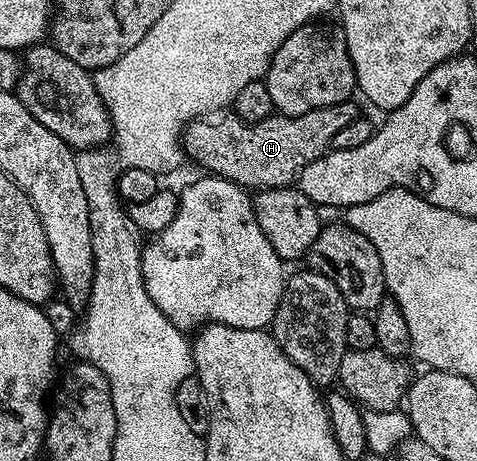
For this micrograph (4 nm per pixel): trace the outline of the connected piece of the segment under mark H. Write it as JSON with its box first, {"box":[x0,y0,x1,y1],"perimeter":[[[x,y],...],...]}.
{"box":[183,99,359,190],"perimeter":[[[350,99],[343,103],[331,103],[331,107],[319,107],[315,111],[307,111],[307,115],[298,117],[274,115],[257,121],[254,125],[249,125],[243,119],[239,119],[232,111],[209,113],[186,125],[183,134],[183,153],[188,160],[190,157],[195,164],[202,165],[205,168],[202,170],[206,174],[233,181],[246,190],[283,189],[292,186],[309,163],[324,157],[333,144],[335,134],[343,131],[343,127],[347,127],[357,118],[359,109],[355,102],[356,100]]]}

